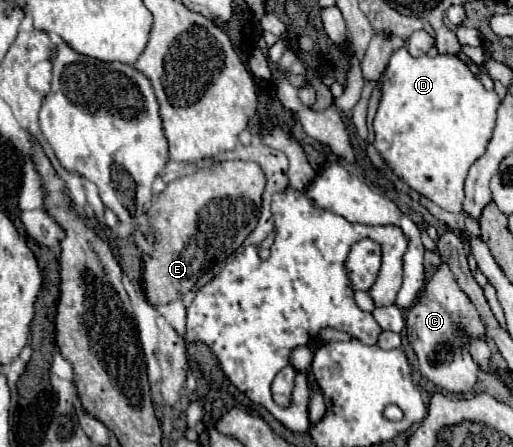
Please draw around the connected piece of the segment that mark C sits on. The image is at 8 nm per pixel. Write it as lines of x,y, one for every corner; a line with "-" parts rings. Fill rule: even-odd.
445,262
439,264
433,278
427,282
421,298
407,310
407,340
419,358
419,372
435,386
453,394
467,394
477,382
477,364
469,354
469,336
485,338
487,328
469,296
459,288
453,272

